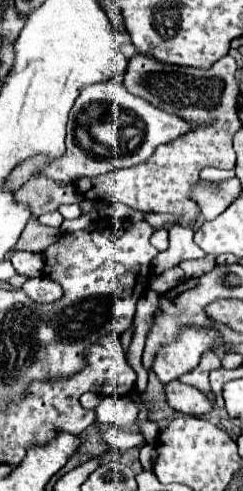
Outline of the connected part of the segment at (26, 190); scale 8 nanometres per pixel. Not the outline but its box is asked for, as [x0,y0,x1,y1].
[18,176,82,216]

